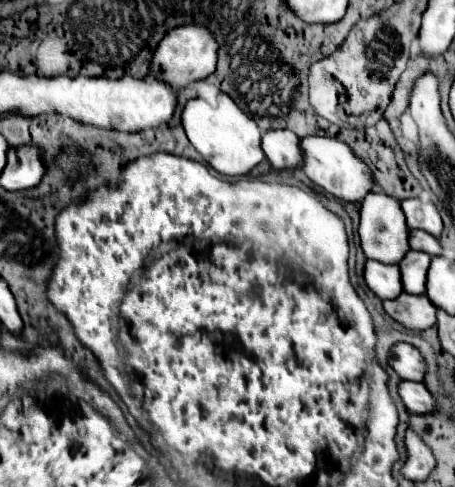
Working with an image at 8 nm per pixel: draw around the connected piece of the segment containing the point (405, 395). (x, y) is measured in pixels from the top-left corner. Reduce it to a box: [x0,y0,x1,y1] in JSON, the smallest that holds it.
[398,380,438,416]

